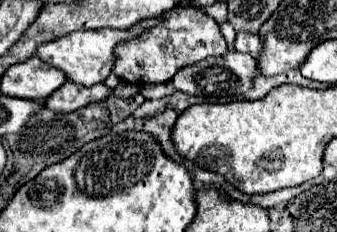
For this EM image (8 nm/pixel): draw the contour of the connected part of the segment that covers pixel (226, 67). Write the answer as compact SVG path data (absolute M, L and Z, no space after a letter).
M229 51L225 55L215 55L215 57L207 57L201 63L193 63L185 69L181 69L181 73L177 73L173 77L173 85L177 91L189 93L189 95L203 95L203 97L237 97L237 95L245 95L247 91L253 89L253 79L259 73L257 67L257 59L249 57L245 53L239 51Z

